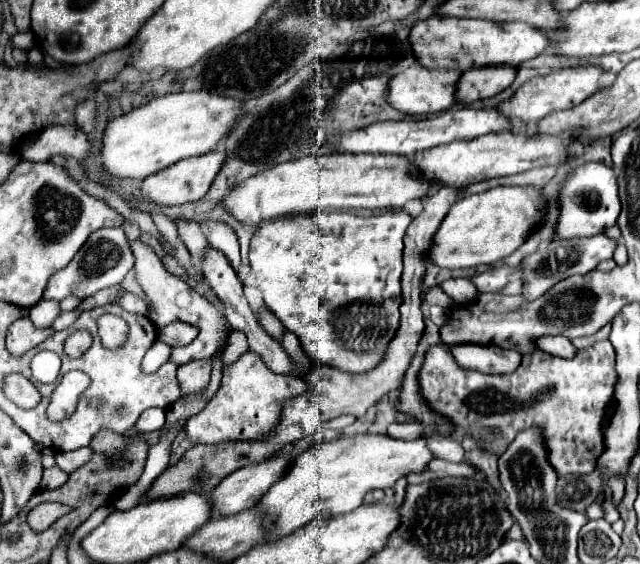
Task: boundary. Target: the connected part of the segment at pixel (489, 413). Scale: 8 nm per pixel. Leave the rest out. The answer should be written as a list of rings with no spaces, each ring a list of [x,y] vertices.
[[[598,341],[588,349],[576,351],[572,359],[554,357],[544,351],[532,351],[522,355],[522,363],[514,373],[506,375],[486,375],[480,371],[468,371],[458,367],[450,351],[440,345],[432,345],[426,351],[424,365],[420,369],[420,385],[422,395],[430,403],[432,409],[450,417],[458,429],[464,429],[472,435],[482,449],[502,455],[504,449],[512,443],[520,429],[528,425],[544,425],[546,445],[548,445],[548,461],[556,465],[558,473],[592,473],[596,469],[596,461],[605,449],[601,431],[602,416],[606,406],[610,405],[616,383],[616,357],[610,341]]]

